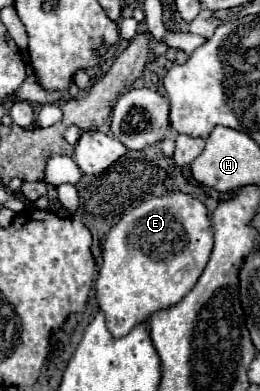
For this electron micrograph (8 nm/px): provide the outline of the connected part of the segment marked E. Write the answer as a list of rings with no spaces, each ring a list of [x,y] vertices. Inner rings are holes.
[[[170,193],[152,197],[126,213],[108,233],[104,243],[104,263],[96,281],[98,305],[106,315],[108,331],[124,337],[134,325],[146,321],[152,313],[176,305],[198,281],[212,251],[212,223],[206,205],[188,193]]]

